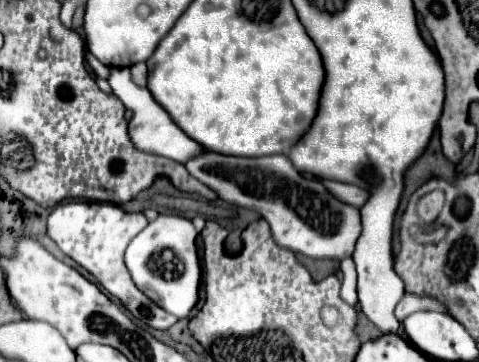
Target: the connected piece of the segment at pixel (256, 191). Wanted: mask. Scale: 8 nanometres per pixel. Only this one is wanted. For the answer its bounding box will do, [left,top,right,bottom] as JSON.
[186,152,362,262]

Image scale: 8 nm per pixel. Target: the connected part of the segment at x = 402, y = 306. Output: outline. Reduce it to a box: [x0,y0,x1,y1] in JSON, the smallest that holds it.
[394,292,448,320]

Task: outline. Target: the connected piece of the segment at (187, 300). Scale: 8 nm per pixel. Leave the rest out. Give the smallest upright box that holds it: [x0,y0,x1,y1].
[124,214,200,318]

